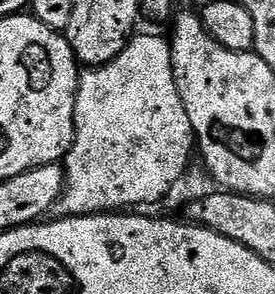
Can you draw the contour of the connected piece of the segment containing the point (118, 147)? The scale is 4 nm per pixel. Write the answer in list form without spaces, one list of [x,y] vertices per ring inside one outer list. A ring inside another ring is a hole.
[[[136,33],[117,60],[84,69],[79,75],[79,94],[75,97],[75,143],[65,159],[69,173],[63,184],[63,195],[51,209],[50,221],[147,208],[143,206],[161,201],[182,180],[191,154],[193,158],[196,150],[197,139],[189,124],[189,112],[185,112],[173,76],[170,41],[164,35],[162,38],[159,34]]]

